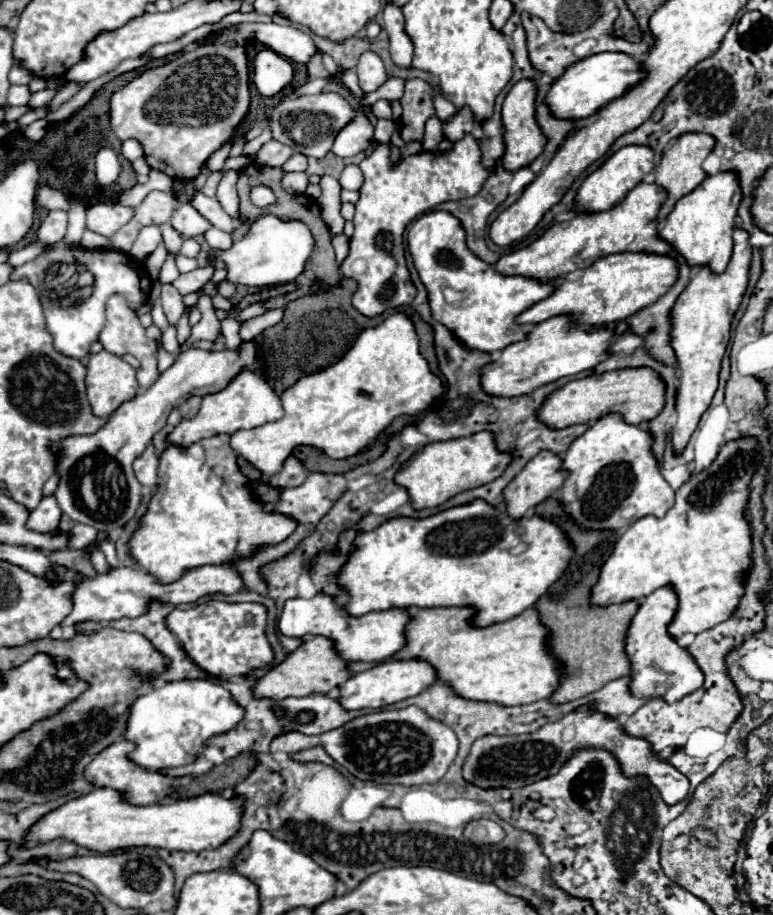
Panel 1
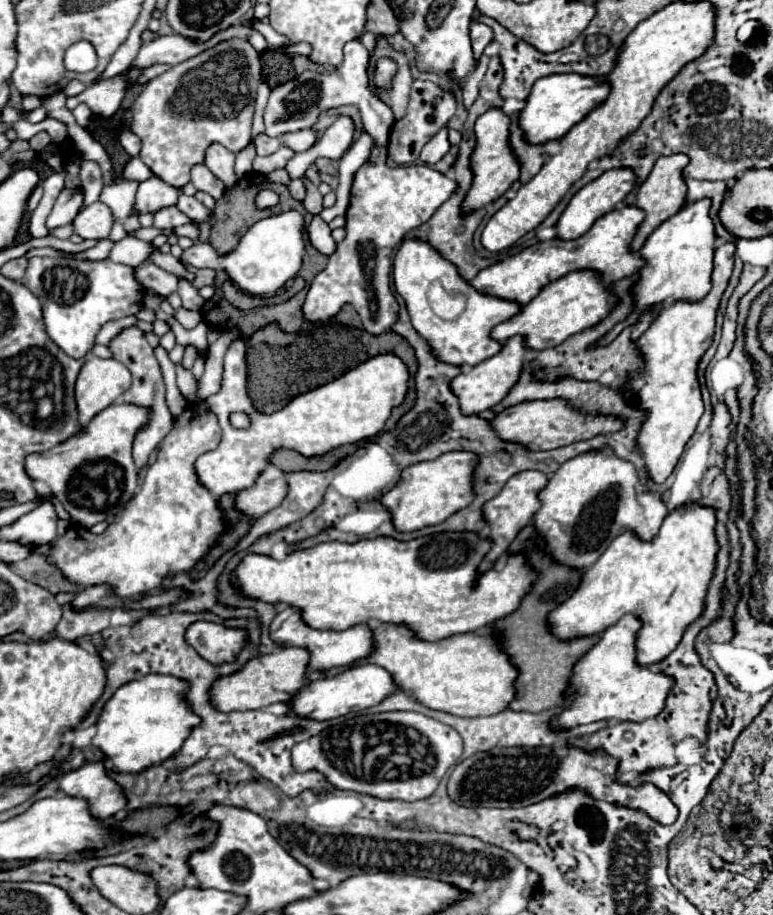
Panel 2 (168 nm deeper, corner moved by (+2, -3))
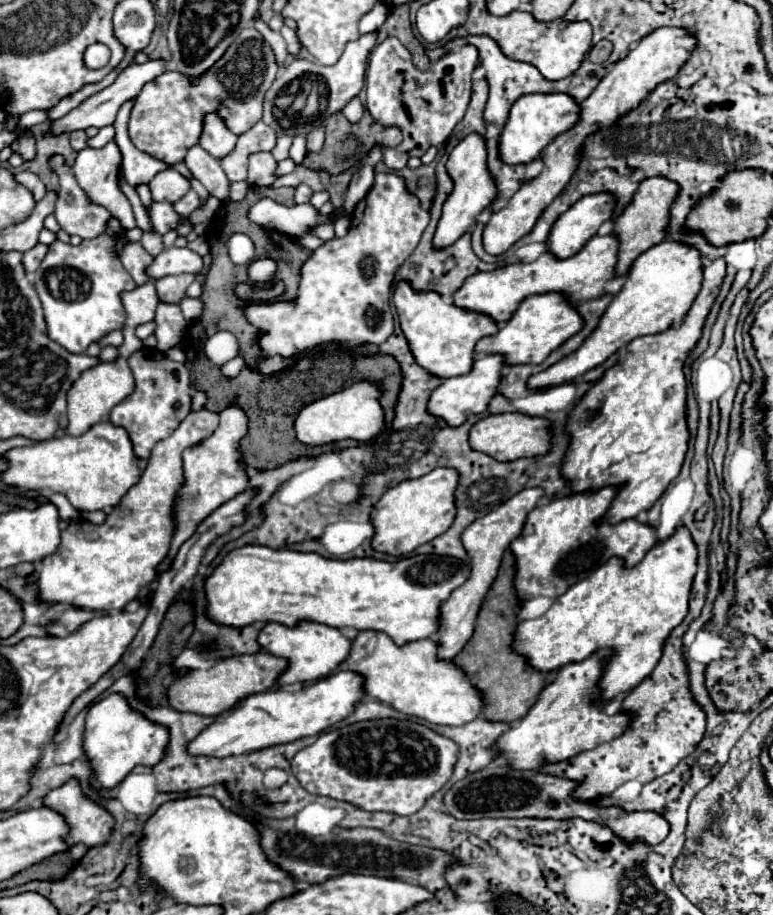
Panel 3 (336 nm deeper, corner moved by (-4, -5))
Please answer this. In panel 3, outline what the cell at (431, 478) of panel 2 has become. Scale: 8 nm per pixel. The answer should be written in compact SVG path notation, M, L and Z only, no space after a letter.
M438 467L420 479L402 481L396 487L388 489L370 513L370 521L374 525L372 549L394 557L406 557L416 547L444 533L448 525L452 525L452 517L456 515L454 491L456 491L456 473L444 467Z

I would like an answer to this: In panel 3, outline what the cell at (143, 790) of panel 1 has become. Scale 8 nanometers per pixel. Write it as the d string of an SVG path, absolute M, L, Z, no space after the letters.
M70 779L68 783L52 789L52 791L44 797L44 807L60 813L60 815L64 817L64 821L68 823L68 829L70 829L70 831L68 831L68 835L66 835L64 841L66 841L70 847L74 847L74 845L86 845L88 849L100 847L100 845L104 845L104 843L108 841L108 837L110 837L110 833L112 833L112 827L114 827L112 815L110 815L108 811L100 809L100 807L98 807L96 803L92 803L90 799L86 799L76 779Z

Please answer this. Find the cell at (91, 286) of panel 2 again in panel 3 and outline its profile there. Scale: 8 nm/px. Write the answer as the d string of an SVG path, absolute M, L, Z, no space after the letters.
M102 233L100 237L82 241L78 247L72 247L70 243L62 243L56 239L34 275L34 287L38 297L42 297L48 337L58 345L62 345L64 349L68 349L70 353L84 353L90 343L98 341L100 337L104 337L114 329L122 329L126 315L120 301L120 293L134 289L136 283L132 281L128 271L120 265L114 237L110 233Z

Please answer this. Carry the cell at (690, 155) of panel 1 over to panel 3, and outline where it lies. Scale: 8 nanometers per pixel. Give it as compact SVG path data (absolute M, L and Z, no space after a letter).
M650 177L638 185L630 205L624 209L624 213L618 219L614 219L614 235L618 239L616 277L626 275L630 265L636 261L636 257L640 257L644 251L664 241L668 227L668 209L676 199L676 193L678 193L678 185L664 177Z

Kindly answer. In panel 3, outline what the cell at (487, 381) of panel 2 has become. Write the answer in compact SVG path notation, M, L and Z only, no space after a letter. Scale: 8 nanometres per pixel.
M476 357L468 375L452 377L448 381L442 381L442 385L432 391L432 395L428 399L428 405L426 405L428 415L442 419L450 427L458 427L470 415L484 413L490 399L496 395L496 385L500 383L502 367L504 365L500 365L500 357Z

